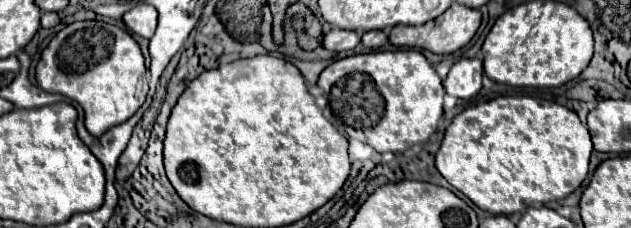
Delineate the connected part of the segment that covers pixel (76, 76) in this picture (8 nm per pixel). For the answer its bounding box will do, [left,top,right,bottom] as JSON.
[36,21,148,135]

